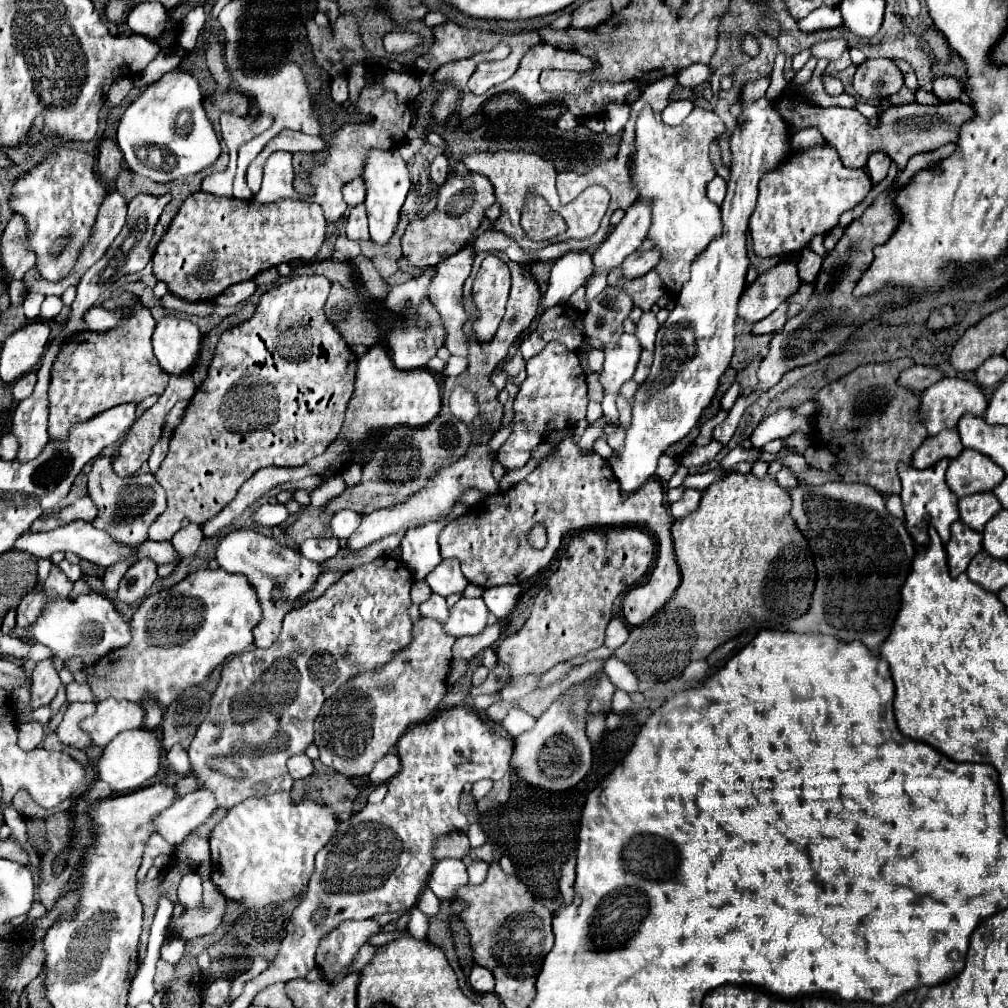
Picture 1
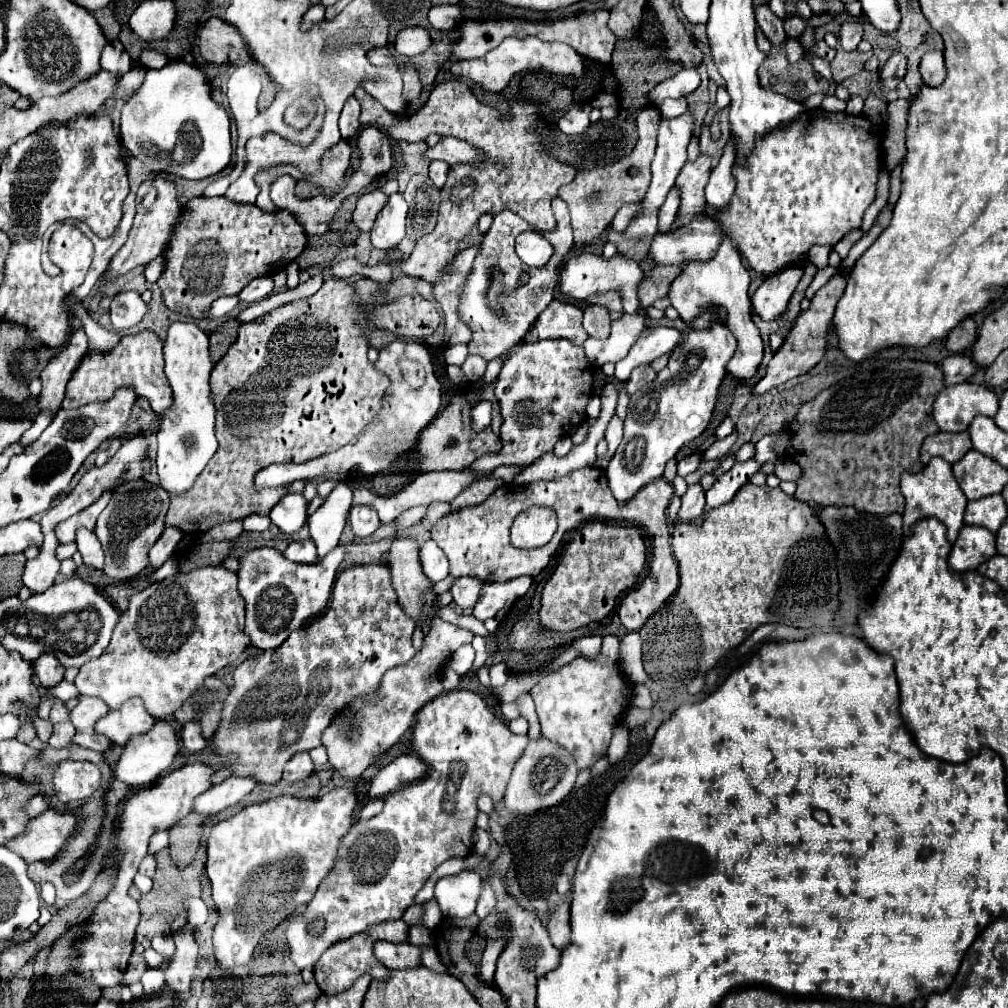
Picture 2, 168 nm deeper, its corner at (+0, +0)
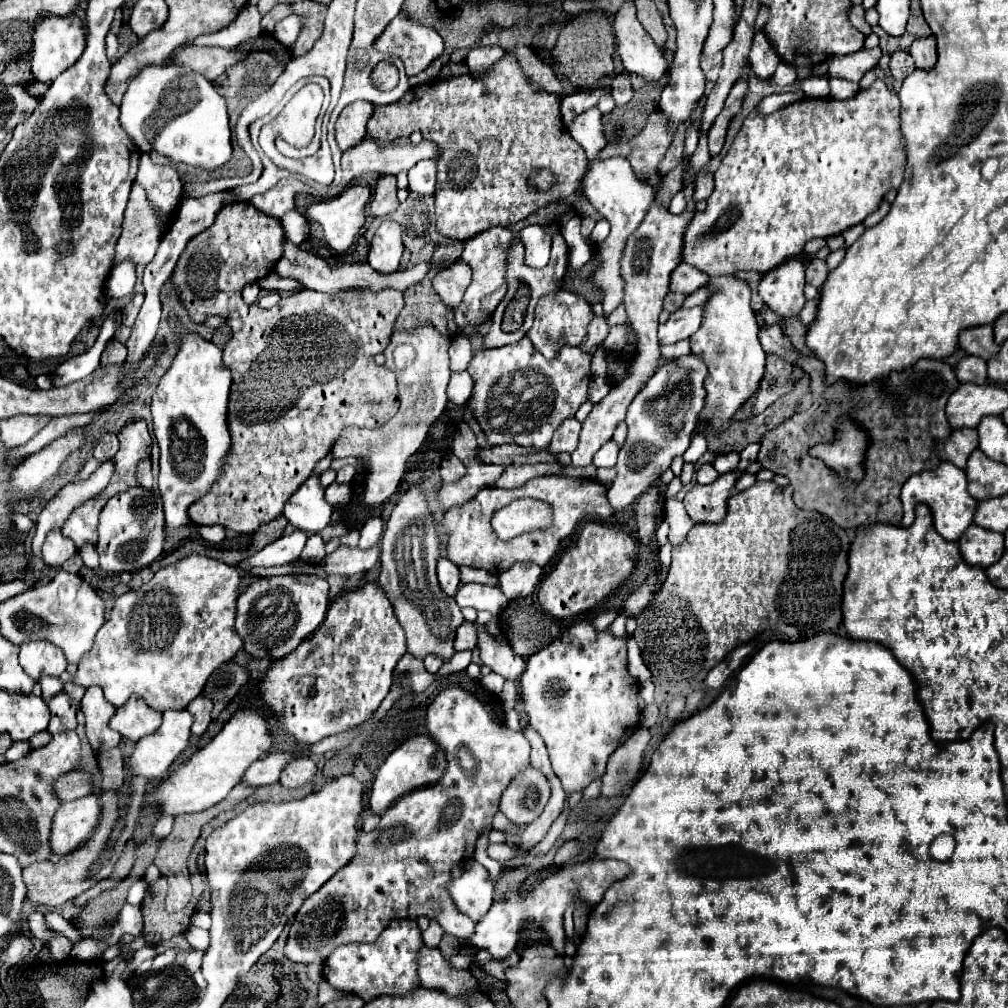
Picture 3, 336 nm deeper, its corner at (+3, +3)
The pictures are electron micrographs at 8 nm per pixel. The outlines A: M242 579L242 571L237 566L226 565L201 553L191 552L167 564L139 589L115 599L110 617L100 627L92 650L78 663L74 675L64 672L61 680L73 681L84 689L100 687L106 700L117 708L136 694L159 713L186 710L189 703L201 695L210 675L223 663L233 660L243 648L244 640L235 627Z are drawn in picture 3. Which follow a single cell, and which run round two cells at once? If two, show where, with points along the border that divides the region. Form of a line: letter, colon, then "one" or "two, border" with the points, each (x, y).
A: one

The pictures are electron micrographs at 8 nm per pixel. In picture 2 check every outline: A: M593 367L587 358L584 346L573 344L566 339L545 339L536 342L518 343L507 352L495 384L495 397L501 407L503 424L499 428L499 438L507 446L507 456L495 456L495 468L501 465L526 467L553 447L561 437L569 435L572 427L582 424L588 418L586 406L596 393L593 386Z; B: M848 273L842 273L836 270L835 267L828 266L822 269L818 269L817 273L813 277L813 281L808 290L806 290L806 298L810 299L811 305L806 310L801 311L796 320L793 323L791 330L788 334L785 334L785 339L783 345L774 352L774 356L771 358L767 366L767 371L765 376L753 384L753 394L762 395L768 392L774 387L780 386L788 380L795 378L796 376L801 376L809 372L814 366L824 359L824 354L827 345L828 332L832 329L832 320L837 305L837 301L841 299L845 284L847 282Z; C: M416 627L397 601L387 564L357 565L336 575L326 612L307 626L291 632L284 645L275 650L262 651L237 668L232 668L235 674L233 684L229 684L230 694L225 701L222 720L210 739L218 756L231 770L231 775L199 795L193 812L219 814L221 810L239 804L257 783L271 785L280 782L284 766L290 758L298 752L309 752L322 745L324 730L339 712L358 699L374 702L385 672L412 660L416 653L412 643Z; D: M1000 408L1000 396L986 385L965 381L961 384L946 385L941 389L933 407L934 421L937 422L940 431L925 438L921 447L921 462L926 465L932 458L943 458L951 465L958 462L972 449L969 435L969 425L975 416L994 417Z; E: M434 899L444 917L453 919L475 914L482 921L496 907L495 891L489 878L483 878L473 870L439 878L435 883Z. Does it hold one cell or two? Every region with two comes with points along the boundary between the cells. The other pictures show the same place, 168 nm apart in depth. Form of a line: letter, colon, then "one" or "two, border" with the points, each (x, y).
A: one
B: two, border (837, 270), (823, 285), (810, 299)
C: two, border (231, 774), (249, 775), (258, 782)
D: two, border (940, 431), (954, 432), (967, 431)
E: two, border (485, 878), (479, 896), (474, 913)

